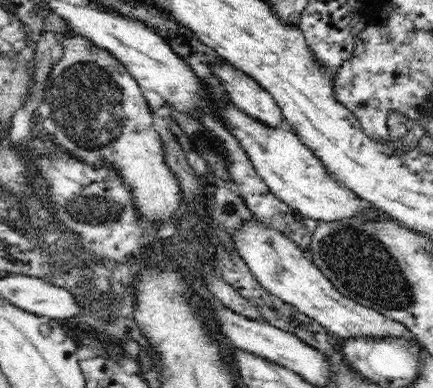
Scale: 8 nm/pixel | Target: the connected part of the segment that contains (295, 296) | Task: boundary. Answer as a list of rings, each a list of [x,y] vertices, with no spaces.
[[[256,219],[245,222],[242,228],[232,236],[234,248],[240,259],[250,268],[258,283],[272,295],[278,296],[287,304],[292,304],[298,311],[315,319],[330,334],[342,338],[350,337],[403,337],[408,341],[417,341],[406,325],[378,313],[375,309],[360,305],[342,295],[332,282],[310,261],[303,249],[290,238],[282,236]]]

